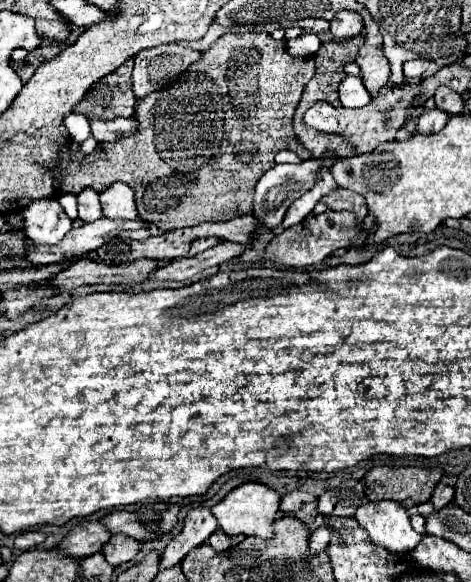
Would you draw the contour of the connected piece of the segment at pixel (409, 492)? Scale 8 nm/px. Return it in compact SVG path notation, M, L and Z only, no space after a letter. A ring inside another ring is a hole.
M372 467L366 477L366 497L370 501L392 499L412 509L430 499L442 477L440 469L422 467Z

